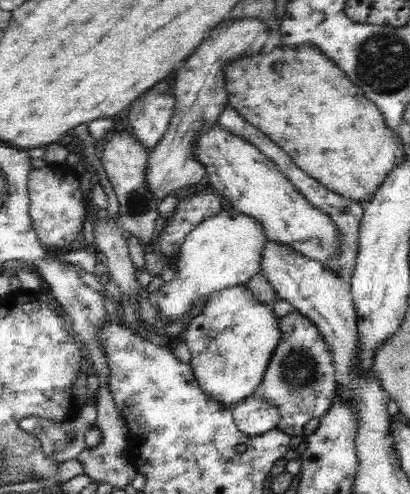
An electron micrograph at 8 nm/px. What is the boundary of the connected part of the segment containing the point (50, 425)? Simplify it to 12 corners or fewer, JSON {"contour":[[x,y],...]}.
{"contour":[[96,402],[72,421],[25,418],[19,427],[40,439],[49,459],[62,463],[87,449]]}

